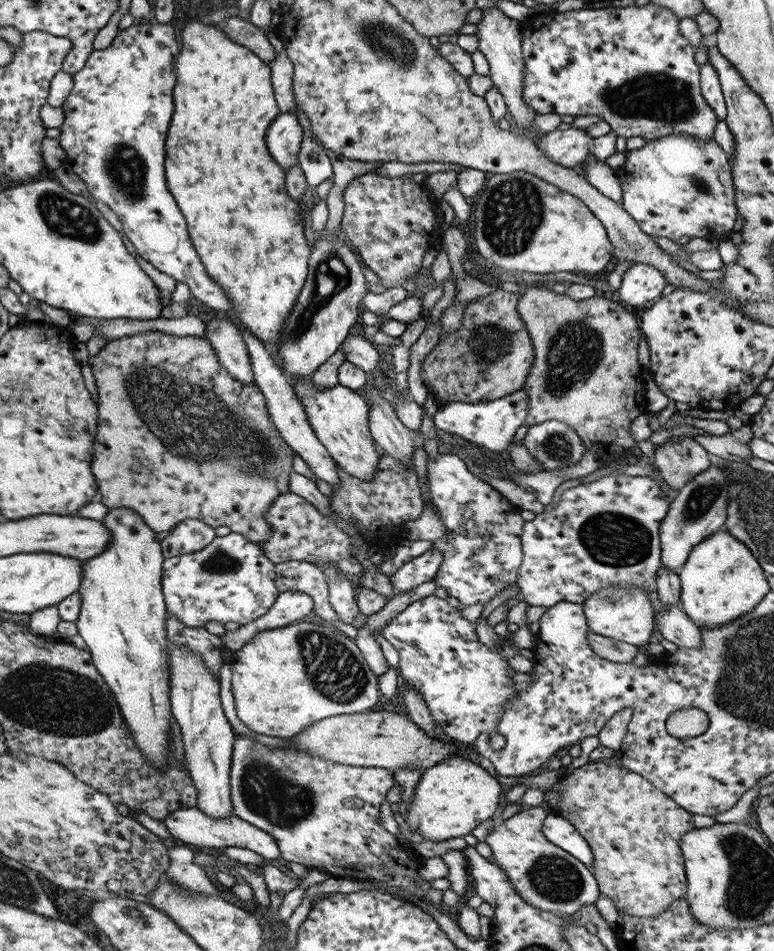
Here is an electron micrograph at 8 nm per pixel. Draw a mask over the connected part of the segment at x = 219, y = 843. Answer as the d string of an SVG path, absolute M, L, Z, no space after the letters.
M197 807L180 808L170 812L161 822L171 834L171 842L177 842L185 845L199 846L204 849L224 848L226 846L236 846L255 852L264 860L273 860L280 857L275 839L267 832L258 829L256 826L237 818L231 814L216 819L215 817L203 814Z

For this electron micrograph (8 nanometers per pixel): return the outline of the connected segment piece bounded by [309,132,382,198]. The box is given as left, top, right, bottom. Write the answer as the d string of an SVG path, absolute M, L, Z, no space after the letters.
M309 132L309 138L311 138L311 142L315 142L317 147L327 154L327 158L329 158L329 161L331 162L334 183L326 195L329 198L331 198L331 196L335 196L335 198L341 198L343 196L344 188L351 179L369 173L371 170L382 164L359 162L343 158L339 155L336 155L334 152L331 152L331 150L323 148L323 146L321 146L319 141L317 141L315 138L315 135L313 135L313 132Z

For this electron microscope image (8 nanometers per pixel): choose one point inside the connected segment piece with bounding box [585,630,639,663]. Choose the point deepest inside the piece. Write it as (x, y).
(615, 651)

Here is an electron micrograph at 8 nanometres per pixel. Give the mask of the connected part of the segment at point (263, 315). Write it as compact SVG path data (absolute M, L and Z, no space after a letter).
M191 19L191 21L183 25L183 29L181 29L181 49L179 49L179 54L174 58L173 64L176 74L176 81L173 91L171 91L173 115L171 115L164 143L164 177L166 187L175 199L177 208L185 219L188 238L195 252L198 254L207 276L213 282L216 282L226 294L230 302L230 308L233 310L237 320L265 345L273 359L277 361L277 365L280 366L281 360L275 358L275 350L278 348L278 334L280 334L280 330L282 330L283 325L286 323L286 318L294 307L295 299L304 285L307 276L310 248L303 235L304 223L301 217L301 207L303 204L302 202L293 200L287 194L287 191L284 189L285 171L281 170L273 162L273 158L269 156L269 152L265 148L265 140L263 140L265 130L269 128L269 124L275 120L275 115L279 113L270 83L269 67L267 63L264 63L258 56L255 56L255 53L252 53L247 47L235 44L230 39L224 24L205 25L197 21L197 19Z

